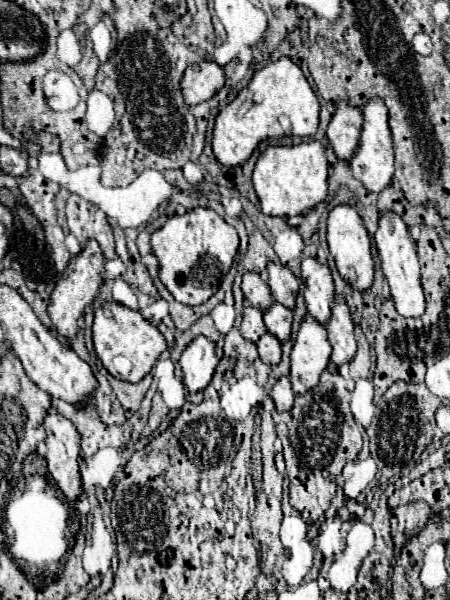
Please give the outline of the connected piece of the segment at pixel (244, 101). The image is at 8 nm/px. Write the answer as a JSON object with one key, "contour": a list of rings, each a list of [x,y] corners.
{"contour":[[[278,58],[256,70],[248,86],[220,110],[212,134],[212,150],[220,164],[238,166],[250,158],[254,148],[272,136],[312,136],[318,128],[318,98],[312,92],[306,76],[290,58]]]}

